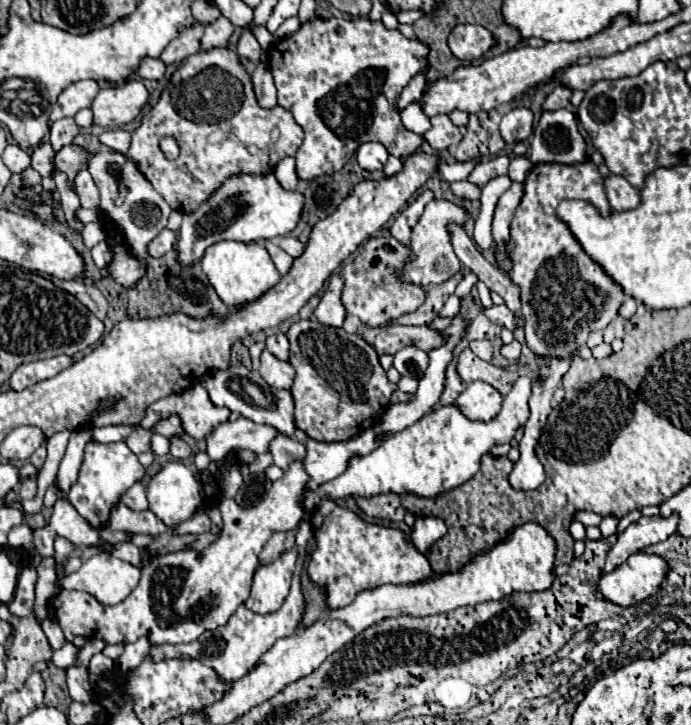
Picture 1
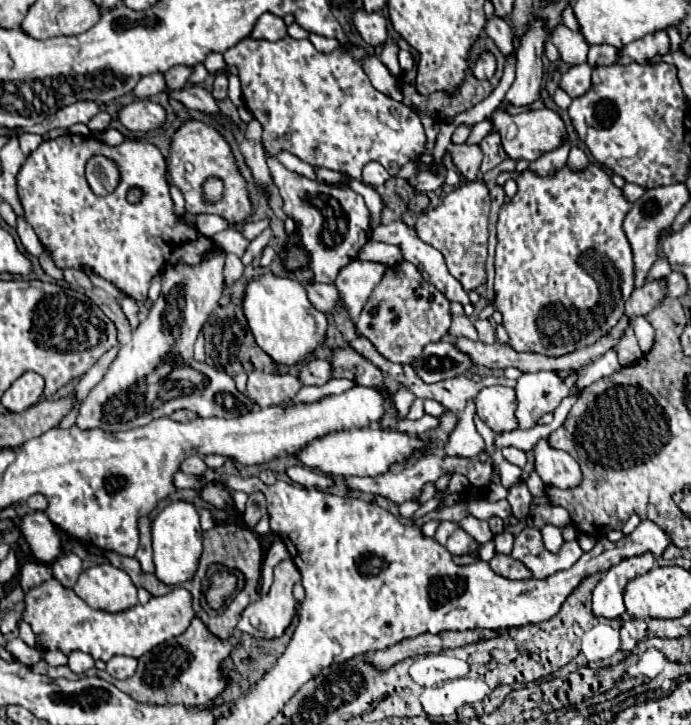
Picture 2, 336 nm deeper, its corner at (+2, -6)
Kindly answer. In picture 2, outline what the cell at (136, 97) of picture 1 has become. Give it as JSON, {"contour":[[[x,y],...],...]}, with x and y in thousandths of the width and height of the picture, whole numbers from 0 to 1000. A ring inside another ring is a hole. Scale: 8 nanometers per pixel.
{"contour":[[[200,137],[171,156],[174,170],[188,181],[226,181],[240,170],[240,153],[234,145],[217,137]]]}

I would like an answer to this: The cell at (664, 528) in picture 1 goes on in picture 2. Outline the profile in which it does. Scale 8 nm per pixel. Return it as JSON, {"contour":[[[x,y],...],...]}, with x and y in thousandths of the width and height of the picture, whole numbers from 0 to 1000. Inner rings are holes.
{"contour":[[[935,763],[903,771],[894,779],[889,779],[883,788],[877,788],[857,818],[857,846],[863,851],[877,851],[877,854],[894,854],[897,848],[903,848],[906,843],[900,829],[903,810],[918,796],[938,790],[946,782],[946,774],[949,774],[946,766]]]}

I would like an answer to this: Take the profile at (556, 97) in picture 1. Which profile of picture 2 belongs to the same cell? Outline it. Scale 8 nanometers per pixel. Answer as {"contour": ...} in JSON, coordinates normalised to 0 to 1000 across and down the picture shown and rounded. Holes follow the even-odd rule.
{"contour":[[[839,87],[825,92],[810,112],[810,120],[825,131],[825,134],[839,134],[851,126],[851,120],[857,117],[854,112],[857,106],[857,92],[851,87]]]}

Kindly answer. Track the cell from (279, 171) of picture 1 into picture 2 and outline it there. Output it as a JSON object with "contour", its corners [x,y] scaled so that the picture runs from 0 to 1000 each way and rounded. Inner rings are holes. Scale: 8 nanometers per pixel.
{"contour":[[[385,316],[379,324],[373,324],[368,332],[362,332],[359,341],[356,341],[356,346],[353,346],[353,352],[350,352],[350,363],[362,366],[370,354],[376,354],[379,343],[385,341],[385,335],[388,335],[391,327],[394,327],[394,321],[391,321],[391,316]]]}

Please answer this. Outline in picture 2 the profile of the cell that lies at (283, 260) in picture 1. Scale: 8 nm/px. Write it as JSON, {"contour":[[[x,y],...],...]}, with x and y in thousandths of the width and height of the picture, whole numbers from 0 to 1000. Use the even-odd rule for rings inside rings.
{"contour":[[[449,390],[443,393],[443,404],[449,418],[466,432],[480,432],[483,423],[492,418],[492,401],[486,401],[486,393]]]}

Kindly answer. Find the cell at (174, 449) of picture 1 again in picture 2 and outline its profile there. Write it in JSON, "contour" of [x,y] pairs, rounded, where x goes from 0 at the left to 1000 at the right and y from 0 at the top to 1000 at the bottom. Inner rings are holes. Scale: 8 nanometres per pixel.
{"contour":[[[287,628],[266,633],[266,639],[260,641],[260,647],[263,647],[266,652],[278,652],[278,655],[292,655],[292,652],[298,652],[298,650],[301,650],[301,644],[298,644],[295,633],[292,633],[292,630],[287,630]]]}

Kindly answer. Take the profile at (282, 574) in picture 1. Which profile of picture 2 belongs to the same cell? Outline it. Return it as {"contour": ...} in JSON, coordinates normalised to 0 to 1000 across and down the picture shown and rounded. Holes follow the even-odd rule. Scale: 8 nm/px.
{"contour":[[[420,771],[408,774],[397,785],[397,804],[391,810],[391,818],[353,840],[353,846],[350,846],[350,851],[344,857],[344,870],[359,873],[365,879],[379,879],[379,881],[408,879],[408,873],[414,870],[414,865],[423,859],[423,854],[428,848],[428,829],[425,829],[423,812],[425,812],[425,807],[431,801],[434,801],[434,788],[428,785],[428,779]]]}

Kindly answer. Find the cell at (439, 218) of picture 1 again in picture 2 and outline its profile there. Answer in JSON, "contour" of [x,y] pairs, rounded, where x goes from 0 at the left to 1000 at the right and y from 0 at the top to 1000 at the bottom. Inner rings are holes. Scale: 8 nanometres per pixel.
{"contour":[[[700,250],[669,252],[645,269],[640,283],[625,291],[614,291],[599,316],[605,327],[631,341],[651,371],[651,377],[669,390],[674,401],[692,399],[703,390],[703,338],[706,338],[706,297],[709,297],[709,266]]]}

